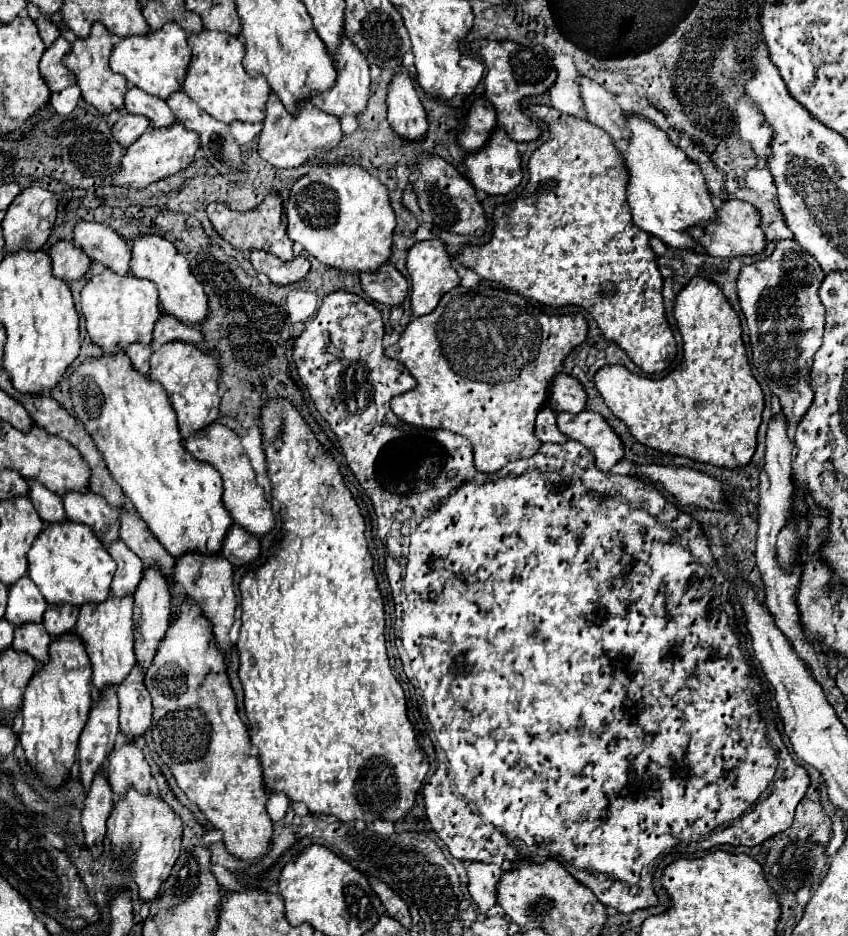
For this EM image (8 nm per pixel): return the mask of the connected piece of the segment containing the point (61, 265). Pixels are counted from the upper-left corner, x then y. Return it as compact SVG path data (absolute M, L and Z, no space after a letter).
M70 242L52 244L48 256L52 258L52 274L64 282L80 280L90 268L90 258Z

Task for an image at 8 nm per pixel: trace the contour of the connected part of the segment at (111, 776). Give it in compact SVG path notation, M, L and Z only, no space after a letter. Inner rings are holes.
M126 740L120 748L112 750L106 766L106 776L116 796L124 796L130 788L142 794L152 792L150 766L136 742Z

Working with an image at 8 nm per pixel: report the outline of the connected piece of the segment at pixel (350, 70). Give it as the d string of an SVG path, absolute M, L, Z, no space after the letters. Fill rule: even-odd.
M342 38L338 54L336 54L336 70L338 70L338 78L336 78L336 86L330 92L324 94L314 94L312 96L312 104L316 108L320 108L322 112L328 112L332 116L358 116L360 112L364 112L368 98L370 98L370 66L364 60L364 56L358 52L358 48L348 40Z

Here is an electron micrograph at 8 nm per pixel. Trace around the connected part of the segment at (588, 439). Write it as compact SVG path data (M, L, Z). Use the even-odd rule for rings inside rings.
M592 410L558 414L558 428L568 438L590 448L590 452L596 456L596 468L602 472L610 472L610 468L624 458L624 444L620 436L602 416Z

